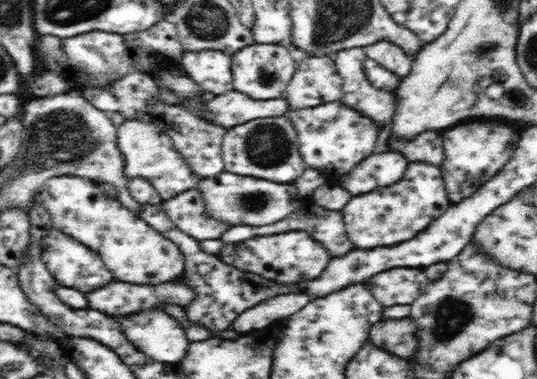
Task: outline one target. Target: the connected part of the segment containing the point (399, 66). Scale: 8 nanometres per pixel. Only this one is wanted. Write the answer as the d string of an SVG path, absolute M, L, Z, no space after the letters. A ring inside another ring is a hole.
M388 39L372 43L364 47L364 51L366 51L366 58L376 61L378 65L398 76L408 76L412 70L412 57Z

